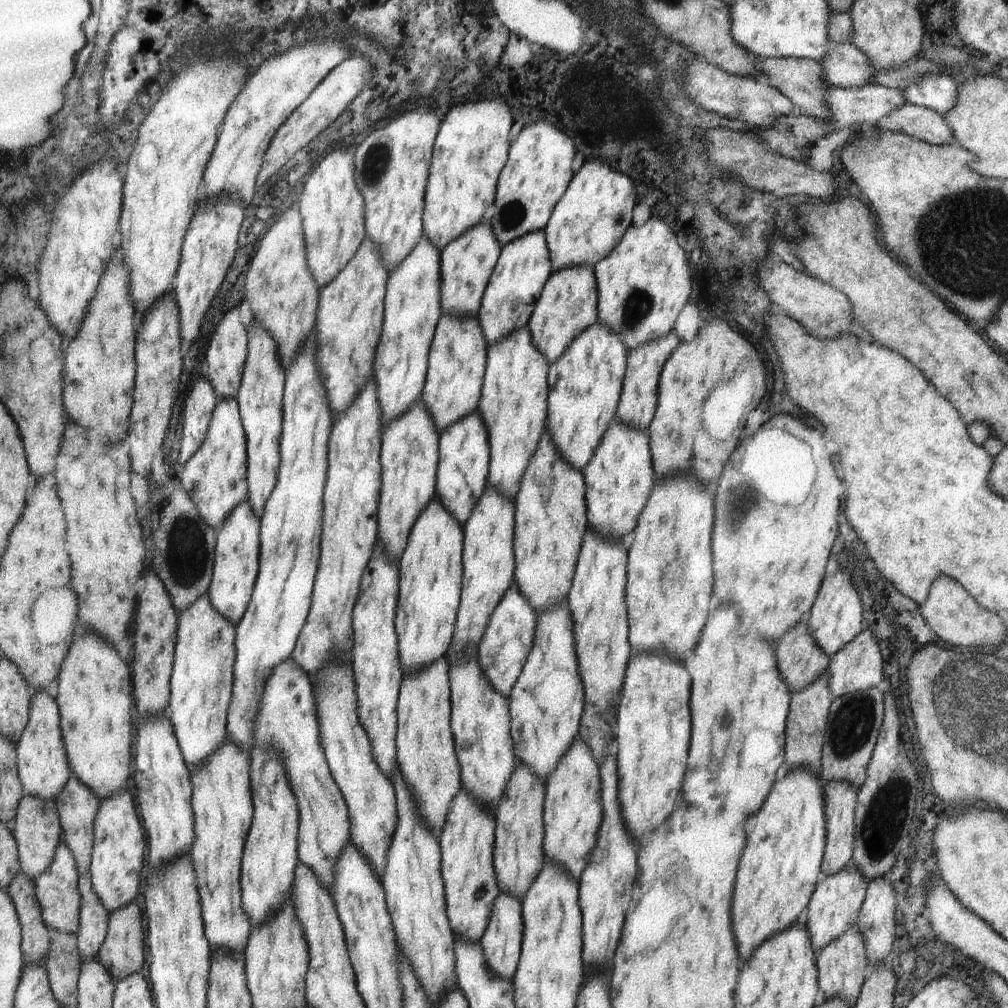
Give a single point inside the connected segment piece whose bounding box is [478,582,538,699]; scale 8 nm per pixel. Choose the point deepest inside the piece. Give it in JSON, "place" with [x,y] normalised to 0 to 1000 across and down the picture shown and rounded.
{"place":[505,635]}

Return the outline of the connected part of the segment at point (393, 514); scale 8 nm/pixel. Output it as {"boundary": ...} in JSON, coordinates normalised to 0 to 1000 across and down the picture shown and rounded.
{"boundary":[[[418,397],[410,406],[399,411],[394,418],[386,422],[379,431],[379,489],[376,499],[376,537],[383,543],[385,554],[394,561],[403,549],[407,532],[416,513],[424,506],[429,497],[434,494],[434,472],[437,457],[437,437],[431,415]]]}

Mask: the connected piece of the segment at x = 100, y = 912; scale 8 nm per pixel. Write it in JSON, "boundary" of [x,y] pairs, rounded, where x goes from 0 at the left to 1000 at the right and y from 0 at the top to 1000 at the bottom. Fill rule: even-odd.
{"boundary":[[[90,865],[79,869],[81,887],[80,919],[77,925],[77,939],[82,954],[98,952],[101,938],[108,925],[110,905],[94,885]]]}

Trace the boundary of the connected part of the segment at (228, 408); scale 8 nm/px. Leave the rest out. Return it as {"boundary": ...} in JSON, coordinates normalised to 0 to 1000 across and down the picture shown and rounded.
{"boundary":[[[235,396],[217,397],[200,445],[182,463],[177,480],[188,490],[199,514],[217,526],[229,509],[246,496],[246,435]]]}

